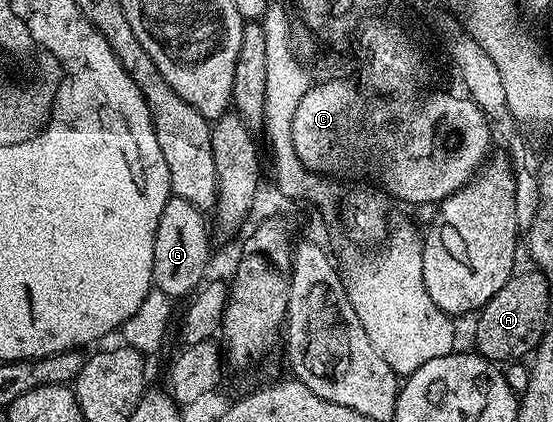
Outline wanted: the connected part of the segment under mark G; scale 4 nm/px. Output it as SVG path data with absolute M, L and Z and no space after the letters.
M170 196L169 202L167 203L167 207L163 209L163 215L159 217L159 227L155 233L155 259L153 260L153 284L155 289L159 292L163 292L166 296L172 299L178 299L178 297L182 297L182 299L188 298L190 295L197 292L198 289L201 288L203 282L206 280L207 274L205 272L209 269L209 233L211 237L211 229L205 226L205 217L206 214L202 212L200 209L196 209L191 203L187 203L187 199L183 199L182 197Z

